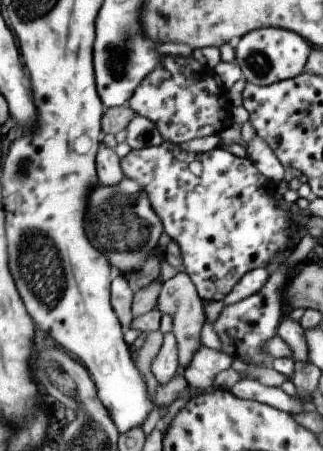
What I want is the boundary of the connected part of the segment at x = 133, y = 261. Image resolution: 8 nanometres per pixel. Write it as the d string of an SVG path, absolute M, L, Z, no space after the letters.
M123 177L115 187L104 189L98 183L96 188L97 191L91 192L87 199L89 205L83 219L83 231L87 235L87 241L101 255L105 255L109 265L114 265L119 274L133 273L141 267L141 263L157 244L162 232L161 222L149 205L147 193L139 189L131 179Z

